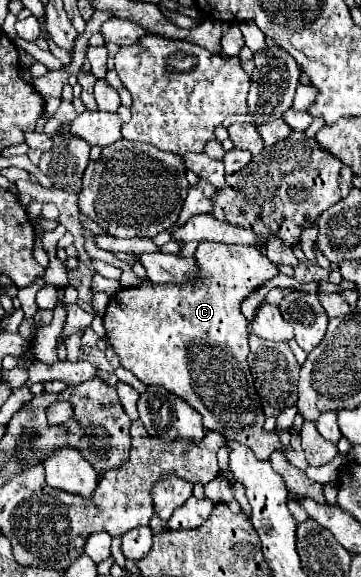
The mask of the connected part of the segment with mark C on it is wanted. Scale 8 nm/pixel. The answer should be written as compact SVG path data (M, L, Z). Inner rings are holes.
M198 244L194 254L198 272L184 284L154 286L142 282L142 286L122 288L110 296L104 328L106 338L120 364L130 370L138 380L148 384L162 384L168 392L186 400L204 418L204 428L220 432L226 440L238 440L254 450L256 458L268 460L280 444L278 434L264 432L264 412L260 408L260 396L256 396L254 380L248 368L248 322L240 312L242 300L260 288L266 280L278 274L278 266L272 264L258 248L242 244Z

